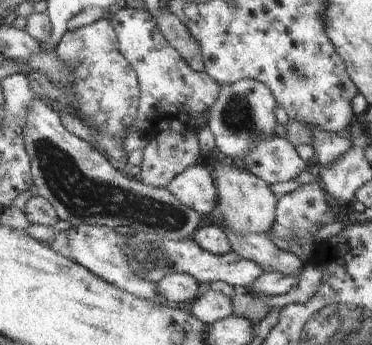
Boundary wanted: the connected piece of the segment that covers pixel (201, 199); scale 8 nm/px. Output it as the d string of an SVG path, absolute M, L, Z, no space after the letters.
M204 166L188 168L176 176L167 188L180 202L204 216L210 216L218 206L217 184Z

